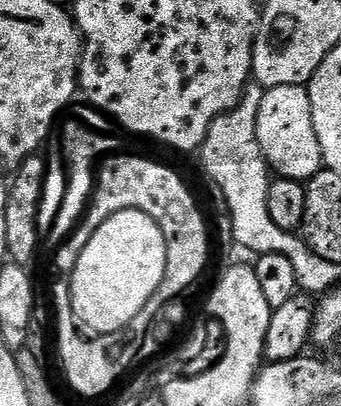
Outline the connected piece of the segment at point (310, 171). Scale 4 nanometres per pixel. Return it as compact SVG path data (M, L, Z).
M278 85L267 88L258 109L256 132L258 145L269 168L279 178L307 184L324 167L322 145L318 145L318 133L314 133L314 117L307 86Z

